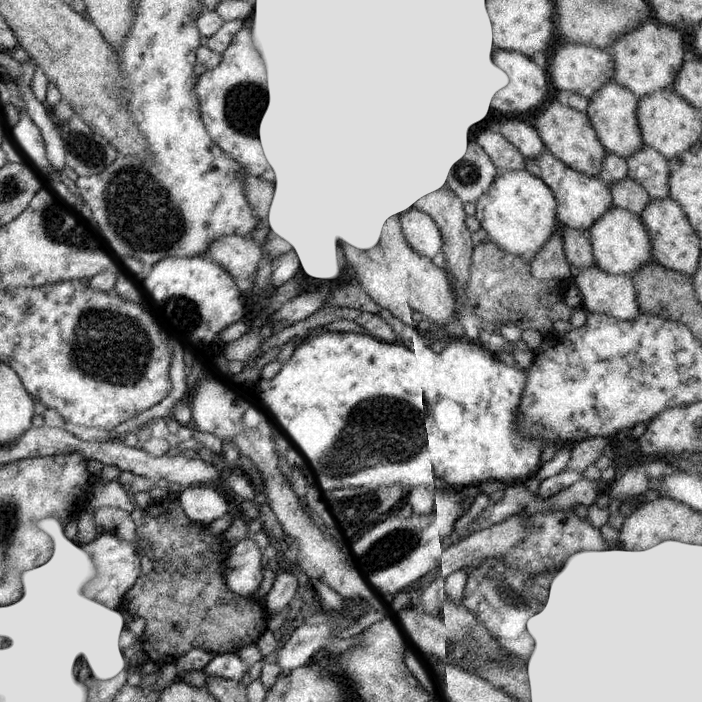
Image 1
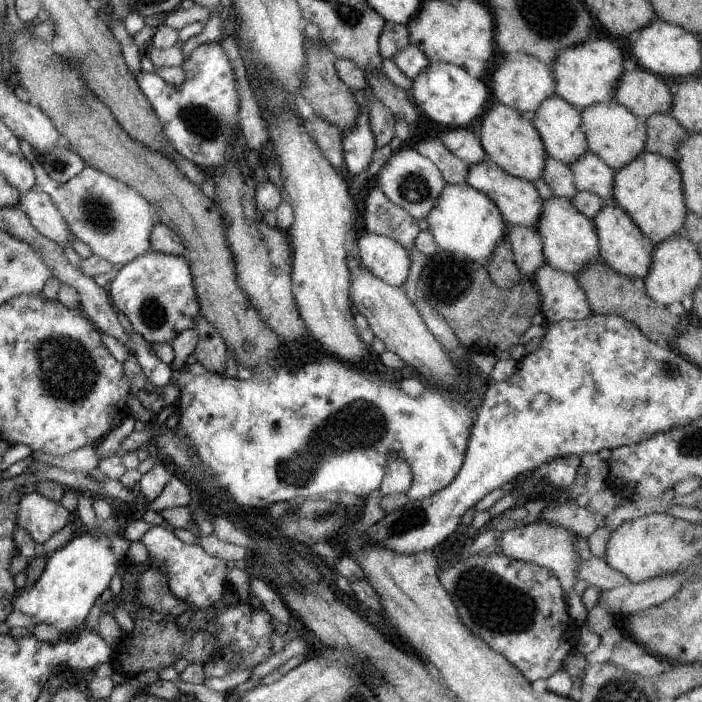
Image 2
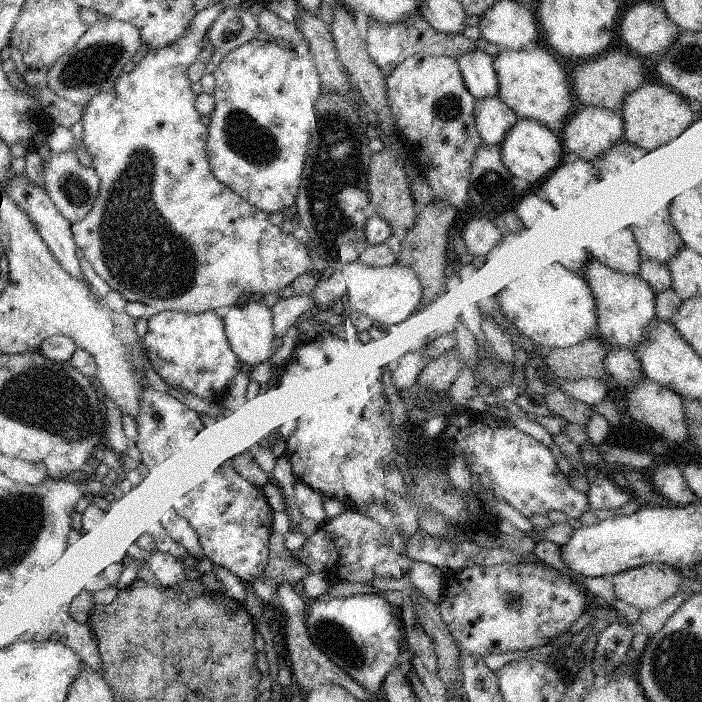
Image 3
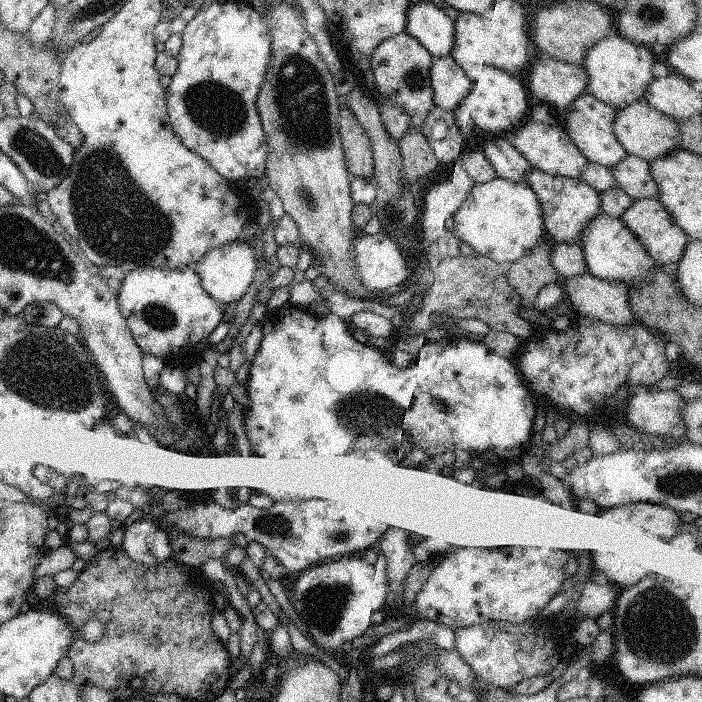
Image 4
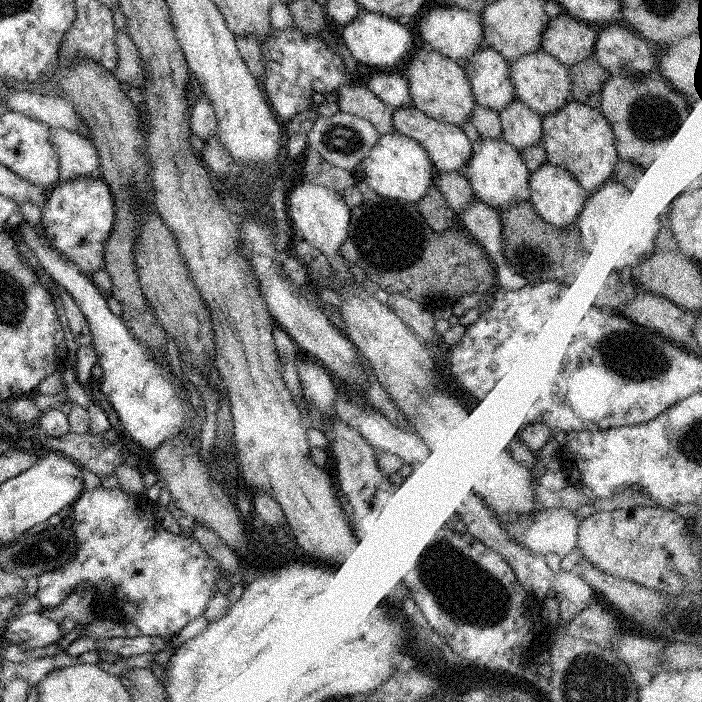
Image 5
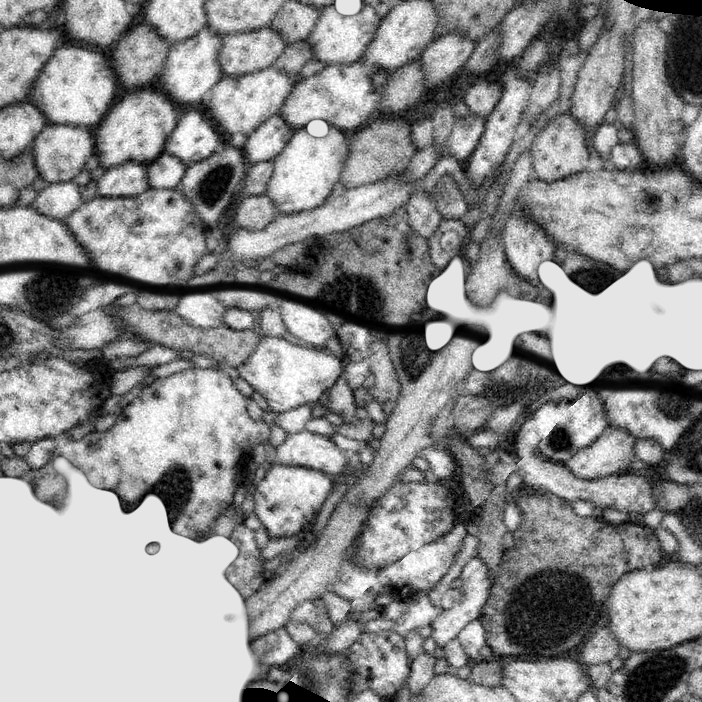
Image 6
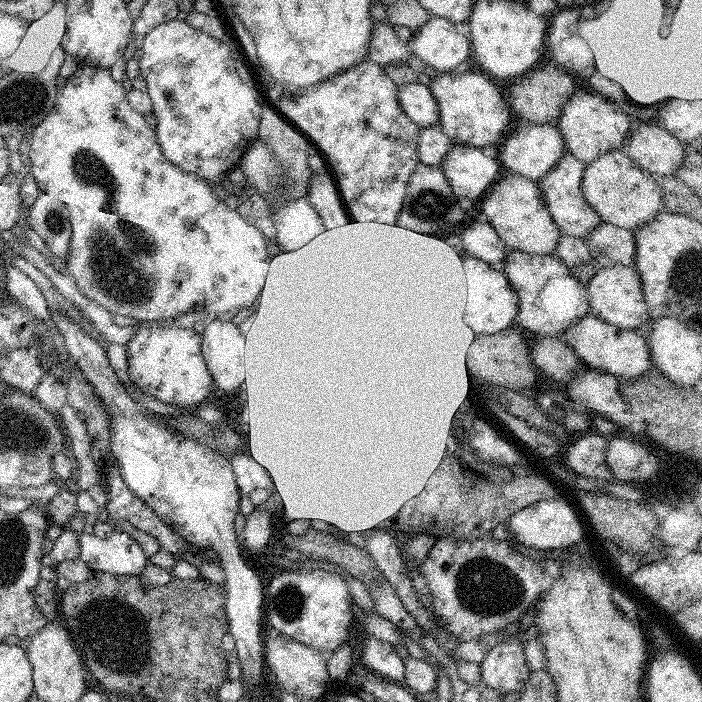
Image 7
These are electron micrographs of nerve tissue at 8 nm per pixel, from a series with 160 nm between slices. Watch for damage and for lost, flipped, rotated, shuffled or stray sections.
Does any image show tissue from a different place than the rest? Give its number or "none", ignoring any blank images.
none

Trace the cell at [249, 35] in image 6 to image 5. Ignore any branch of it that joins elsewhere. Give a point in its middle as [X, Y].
[489, 74]

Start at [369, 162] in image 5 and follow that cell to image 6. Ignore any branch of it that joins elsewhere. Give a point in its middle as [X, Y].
[311, 164]

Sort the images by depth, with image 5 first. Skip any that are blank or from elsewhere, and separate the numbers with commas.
5, 2, 1, 4, 3, 7, 6

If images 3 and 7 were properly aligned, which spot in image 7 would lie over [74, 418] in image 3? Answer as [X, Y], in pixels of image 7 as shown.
[48, 441]

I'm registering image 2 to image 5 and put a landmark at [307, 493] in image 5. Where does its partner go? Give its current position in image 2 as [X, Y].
[381, 543]

